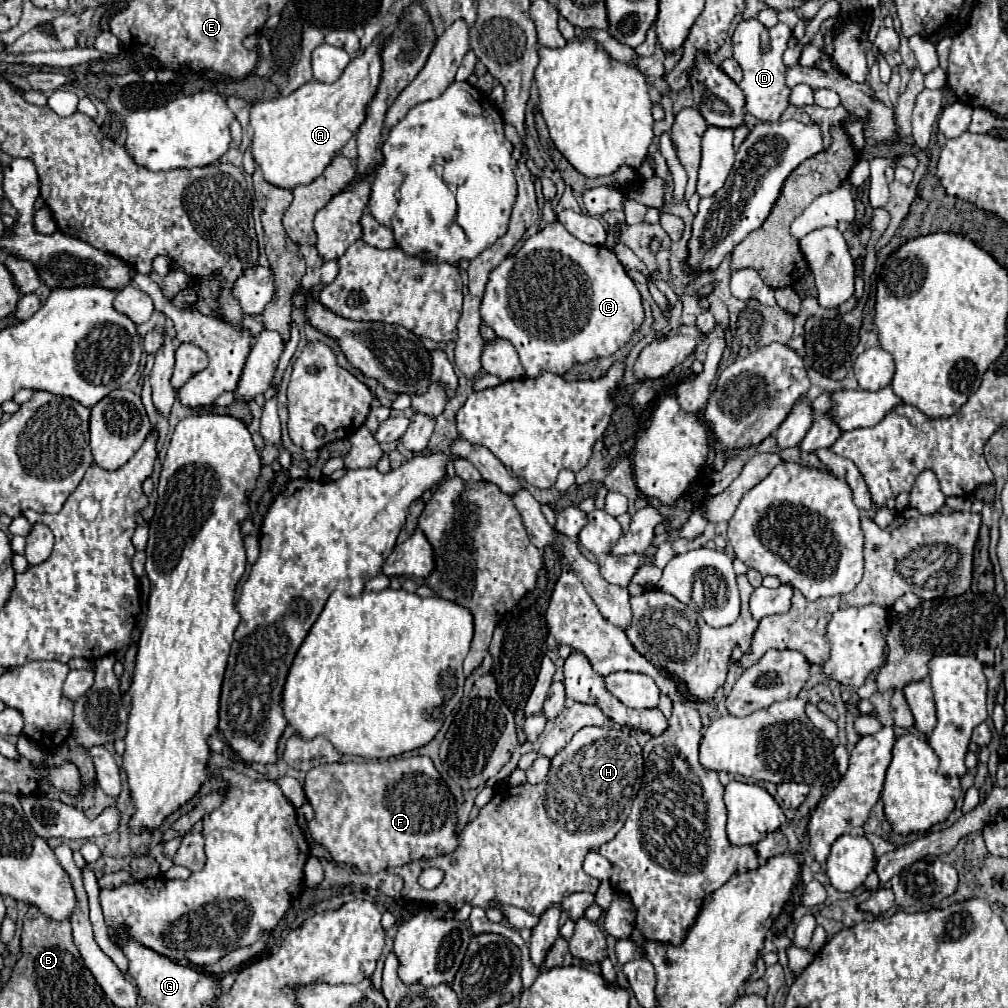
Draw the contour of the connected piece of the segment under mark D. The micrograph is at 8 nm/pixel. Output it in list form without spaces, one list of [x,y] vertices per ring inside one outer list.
[[[758,20],[740,22],[732,36],[732,52],[734,52],[734,60],[742,66],[742,72],[744,72],[744,78],[738,86],[746,96],[746,112],[758,118],[760,122],[778,122],[782,112],[790,106],[788,102],[790,88],[786,86],[786,66],[782,62],[782,54],[788,46],[792,30],[786,24],[776,24],[770,30],[770,50],[768,52],[762,50],[762,42],[760,42],[762,30],[764,26]]]

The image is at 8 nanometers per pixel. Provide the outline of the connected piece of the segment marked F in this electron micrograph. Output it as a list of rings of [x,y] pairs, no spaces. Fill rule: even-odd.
[[[412,756],[384,762],[336,762],[322,764],[306,772],[304,792],[314,808],[314,818],[308,830],[320,846],[324,846],[338,864],[352,864],[360,872],[380,872],[388,866],[402,866],[412,860],[436,858],[454,852],[458,846],[456,834],[456,798],[440,778],[434,762],[428,756]]]

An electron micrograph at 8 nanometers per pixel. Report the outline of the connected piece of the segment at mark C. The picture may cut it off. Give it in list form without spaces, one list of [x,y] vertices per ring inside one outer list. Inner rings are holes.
[[[558,220],[548,224],[544,230],[540,230],[538,234],[534,234],[532,238],[528,238],[524,242],[524,246],[514,254],[514,256],[508,256],[506,260],[502,260],[492,272],[490,272],[490,278],[488,278],[488,284],[486,284],[486,292],[484,292],[484,298],[482,298],[482,304],[480,304],[480,316],[482,320],[496,332],[496,336],[508,340],[514,344],[516,352],[520,354],[520,362],[526,370],[526,376],[538,376],[540,372],[554,372],[554,374],[564,374],[568,372],[568,368],[576,362],[590,362],[590,360],[596,360],[600,356],[612,356],[618,348],[622,348],[632,332],[642,324],[644,320],[644,308],[642,308],[642,298],[640,298],[640,292],[636,288],[636,284],[628,278],[624,266],[618,262],[616,254],[604,246],[590,246],[590,244],[584,244],[580,242],[578,238],[574,238]],[[562,260],[564,260],[564,296],[562,296]]]

